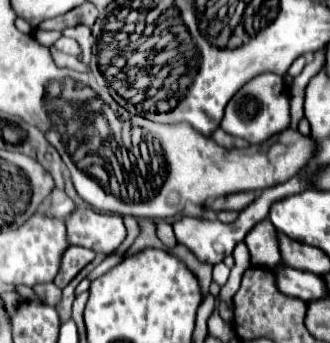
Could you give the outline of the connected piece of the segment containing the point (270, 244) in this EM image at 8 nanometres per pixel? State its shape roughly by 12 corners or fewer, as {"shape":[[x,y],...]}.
{"shape":[[269,220],[255,224],[245,244],[251,266],[281,262],[277,230]]}

